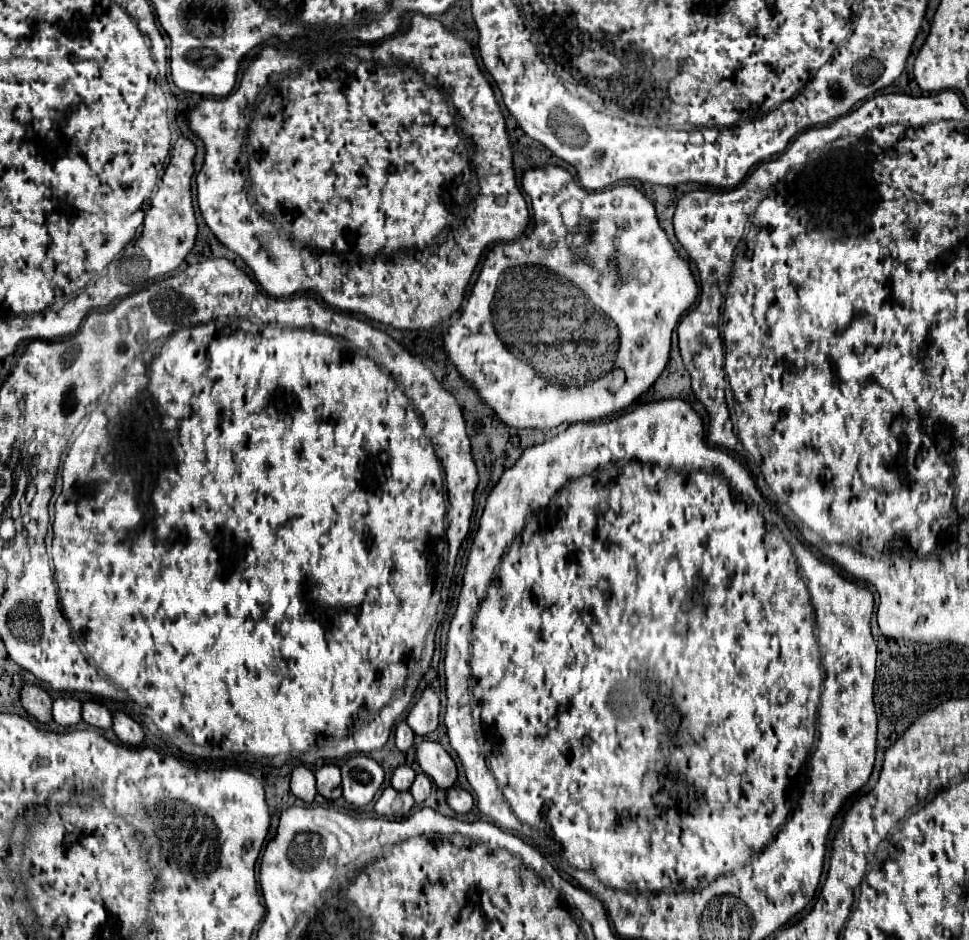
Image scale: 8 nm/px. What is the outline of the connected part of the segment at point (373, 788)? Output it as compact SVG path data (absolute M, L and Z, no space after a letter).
M355 754L341 764L343 776L343 798L349 804L365 806L379 792L385 772L383 768L365 754Z

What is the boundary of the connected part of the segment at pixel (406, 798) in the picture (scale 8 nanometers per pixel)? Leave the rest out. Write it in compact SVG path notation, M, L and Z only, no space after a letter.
M387 786L375 804L375 812L379 816L387 816L387 818L401 818L411 812L413 804L415 802L409 792L397 792L391 786Z

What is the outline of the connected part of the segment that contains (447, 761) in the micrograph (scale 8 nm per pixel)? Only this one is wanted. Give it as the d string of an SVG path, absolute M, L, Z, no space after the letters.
M421 740L415 746L415 760L419 762L421 770L435 780L435 784L443 790L451 788L457 780L457 766L453 758L445 752L439 742Z

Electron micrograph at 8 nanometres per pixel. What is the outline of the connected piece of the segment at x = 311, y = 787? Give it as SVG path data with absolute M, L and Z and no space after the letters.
M305 766L293 768L293 772L291 772L291 792L305 802L311 802L315 798L315 794L317 794L315 776L309 768L305 768Z

